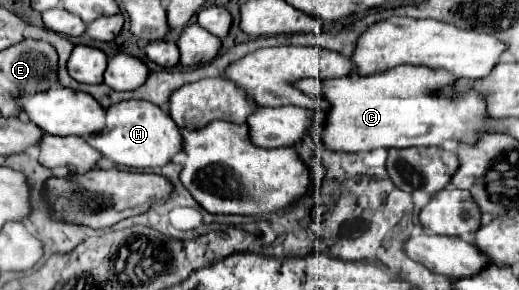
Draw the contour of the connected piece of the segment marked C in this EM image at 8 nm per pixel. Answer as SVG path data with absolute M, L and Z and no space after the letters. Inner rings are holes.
M398 66L394 70L388 70L384 74L374 74L368 78L356 78L356 76L344 76L344 78L330 78L330 80L314 80L304 78L294 82L294 88L300 92L322 98L330 104L330 108L324 112L324 122L320 126L312 128L312 136L320 138L324 148L328 150L342 150L342 152L368 152L376 148L408 148L408 146L444 146L446 142L476 142L478 134L484 130L494 130L488 126L486 118L486 106L484 96L476 92L468 92L464 98L448 100L434 96L434 90L440 90L442 86L454 82L456 76L446 74L444 70L428 70L424 66Z

